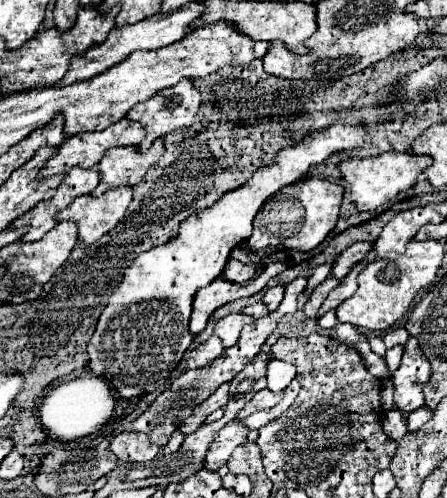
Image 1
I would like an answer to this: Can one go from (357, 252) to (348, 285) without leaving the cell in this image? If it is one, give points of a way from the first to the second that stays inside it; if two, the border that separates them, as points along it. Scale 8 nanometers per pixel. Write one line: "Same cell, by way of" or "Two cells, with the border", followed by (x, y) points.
Two cells, with the border (340, 280), (343, 280), (345, 277), (347, 277), (347, 275), (349, 275), (349, 273), (357, 266), (357, 263), (360, 263), (361, 261), (368, 259)

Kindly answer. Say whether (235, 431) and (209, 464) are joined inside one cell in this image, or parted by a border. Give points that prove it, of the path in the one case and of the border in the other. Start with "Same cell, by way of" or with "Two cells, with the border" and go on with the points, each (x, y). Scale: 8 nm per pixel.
Same cell, by way of (222, 439)

